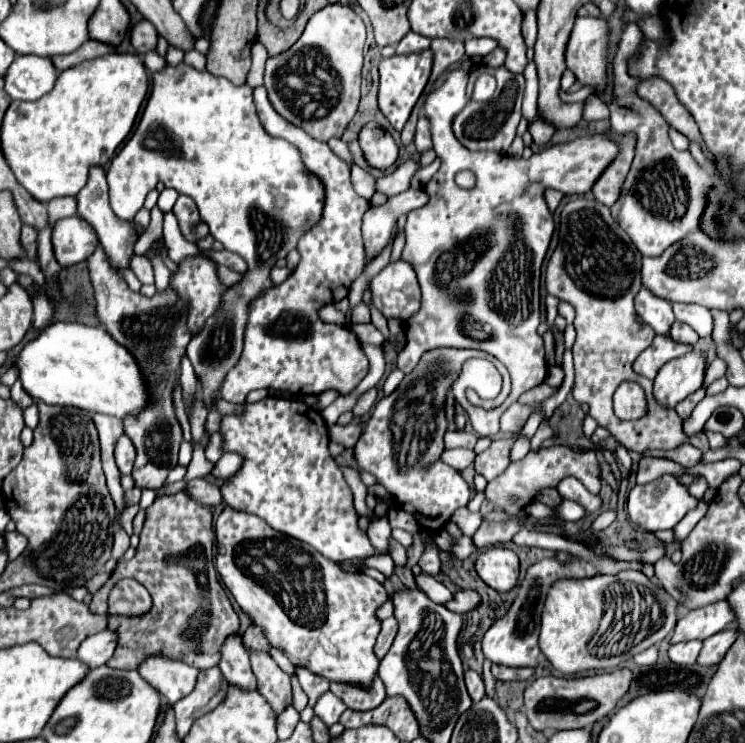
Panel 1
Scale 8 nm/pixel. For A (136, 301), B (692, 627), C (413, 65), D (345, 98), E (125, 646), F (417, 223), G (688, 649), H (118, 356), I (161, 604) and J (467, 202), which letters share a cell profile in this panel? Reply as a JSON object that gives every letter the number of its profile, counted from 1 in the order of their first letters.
{"A":1,"B":2,"C":3,"D":4,"E":5,"F":6,"G":7,"H":8,"I":5,"J":6}

